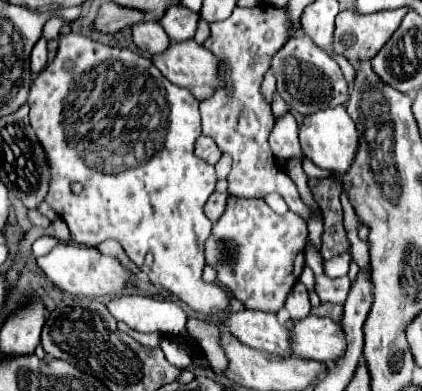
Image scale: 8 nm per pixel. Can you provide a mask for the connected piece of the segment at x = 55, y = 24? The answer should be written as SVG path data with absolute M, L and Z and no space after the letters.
M56 16L56 18L50 18L46 24L44 24L44 38L46 40L56 40L56 34L62 30L64 26L64 18Z

